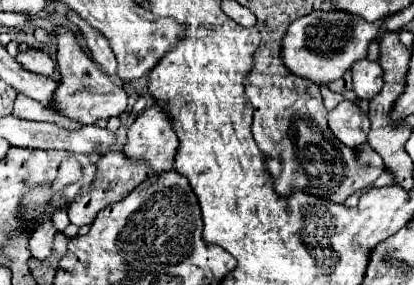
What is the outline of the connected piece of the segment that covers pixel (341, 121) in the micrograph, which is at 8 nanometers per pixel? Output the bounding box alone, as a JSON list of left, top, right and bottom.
[327,99,369,147]

